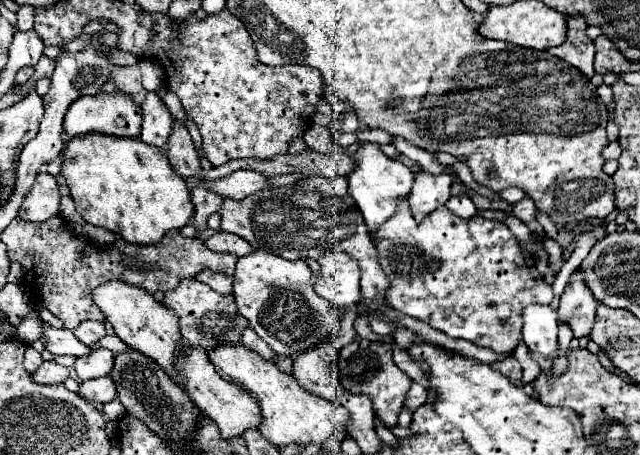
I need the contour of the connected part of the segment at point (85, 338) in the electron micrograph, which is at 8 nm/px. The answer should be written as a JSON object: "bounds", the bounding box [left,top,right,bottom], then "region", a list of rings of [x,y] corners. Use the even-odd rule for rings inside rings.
{"bounds":[74,321,106,345],"region":[[[84,321],[74,329],[74,335],[84,343],[84,345],[94,345],[96,341],[100,341],[106,335],[104,323],[100,321]]]}

